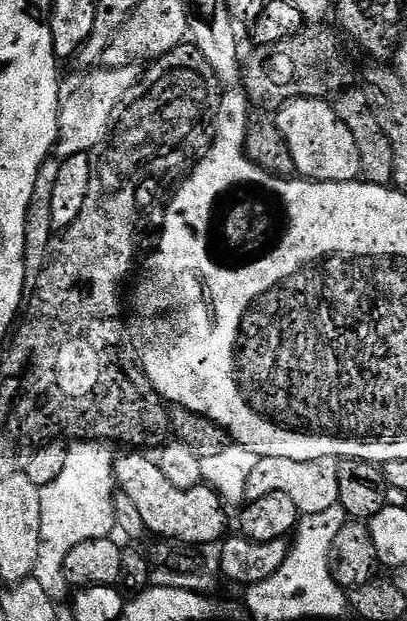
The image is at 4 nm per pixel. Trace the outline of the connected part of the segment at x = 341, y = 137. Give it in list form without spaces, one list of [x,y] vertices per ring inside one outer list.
[[[294,99],[277,108],[276,122],[292,153],[295,172],[316,183],[352,183],[361,176],[360,153],[356,141],[324,99]]]

